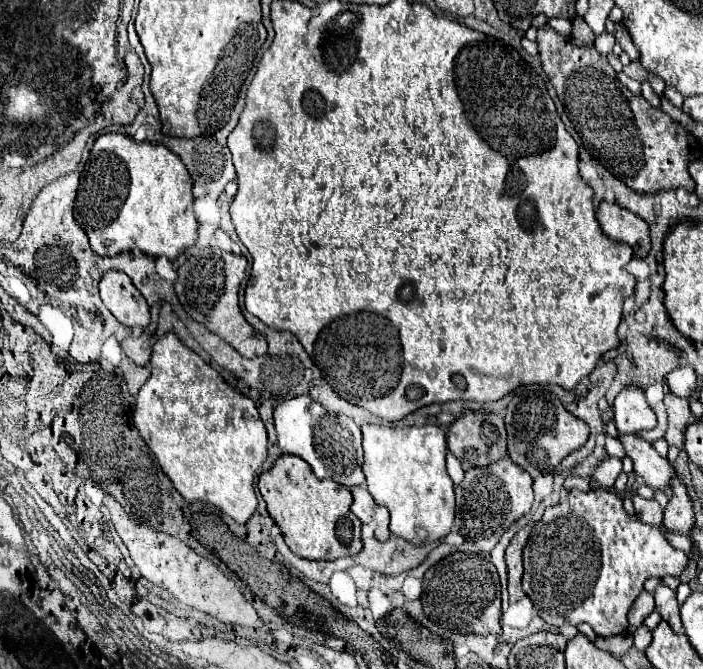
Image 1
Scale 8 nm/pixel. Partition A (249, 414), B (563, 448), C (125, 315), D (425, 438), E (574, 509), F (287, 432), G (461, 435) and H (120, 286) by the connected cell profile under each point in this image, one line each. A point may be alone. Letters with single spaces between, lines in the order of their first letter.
A
B
C H
D
E
F
G

